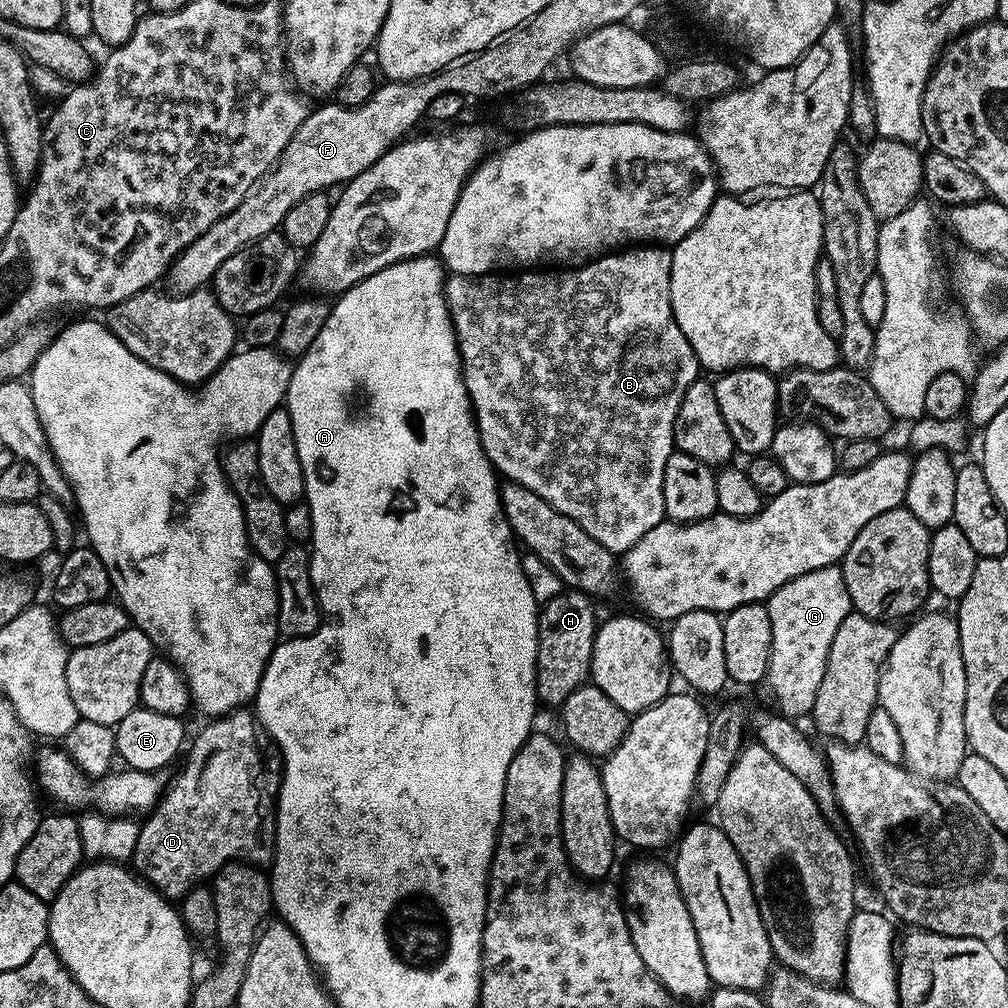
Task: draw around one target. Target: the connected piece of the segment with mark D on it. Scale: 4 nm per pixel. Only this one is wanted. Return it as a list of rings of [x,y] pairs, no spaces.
[[[237,710],[228,712],[225,716],[217,716],[207,721],[208,725],[197,734],[191,737],[190,743],[186,748],[186,755],[183,757],[184,769],[176,776],[173,784],[167,785],[166,791],[161,795],[160,803],[147,813],[146,819],[140,824],[140,833],[138,834],[138,842],[136,849],[132,855],[131,863],[137,869],[148,868],[147,883],[151,884],[161,896],[165,898],[183,898],[188,891],[194,887],[203,885],[209,878],[215,877],[216,873],[229,867],[239,856],[245,856],[247,863],[252,866],[268,866],[271,865],[276,854],[276,822],[271,811],[264,812],[264,808],[260,805],[260,744],[256,741],[256,732],[258,733],[258,721],[251,711]]]

